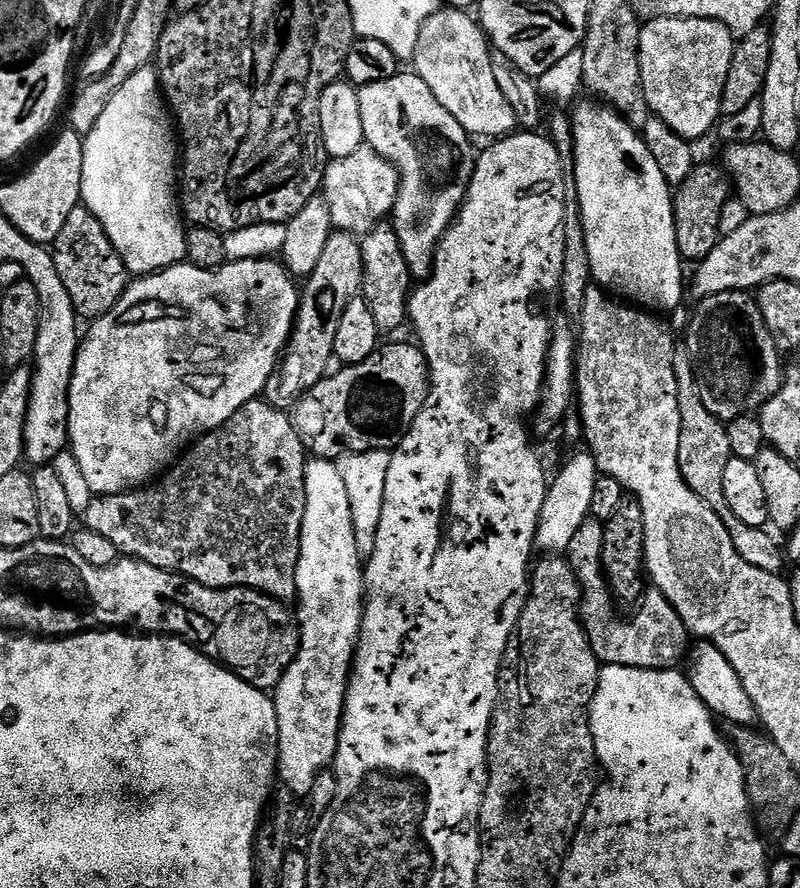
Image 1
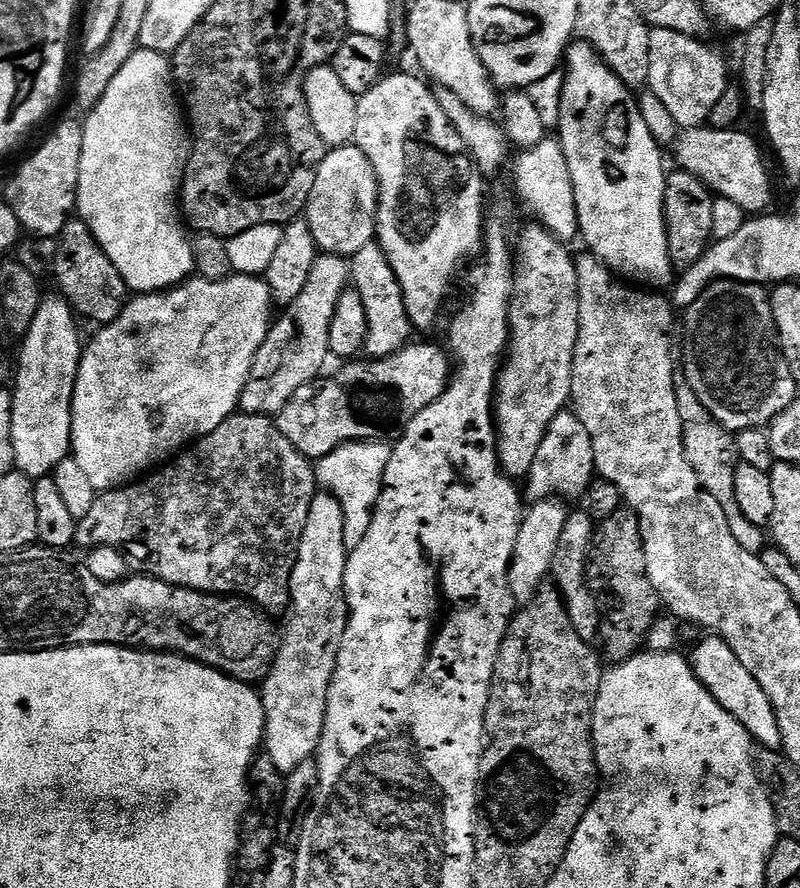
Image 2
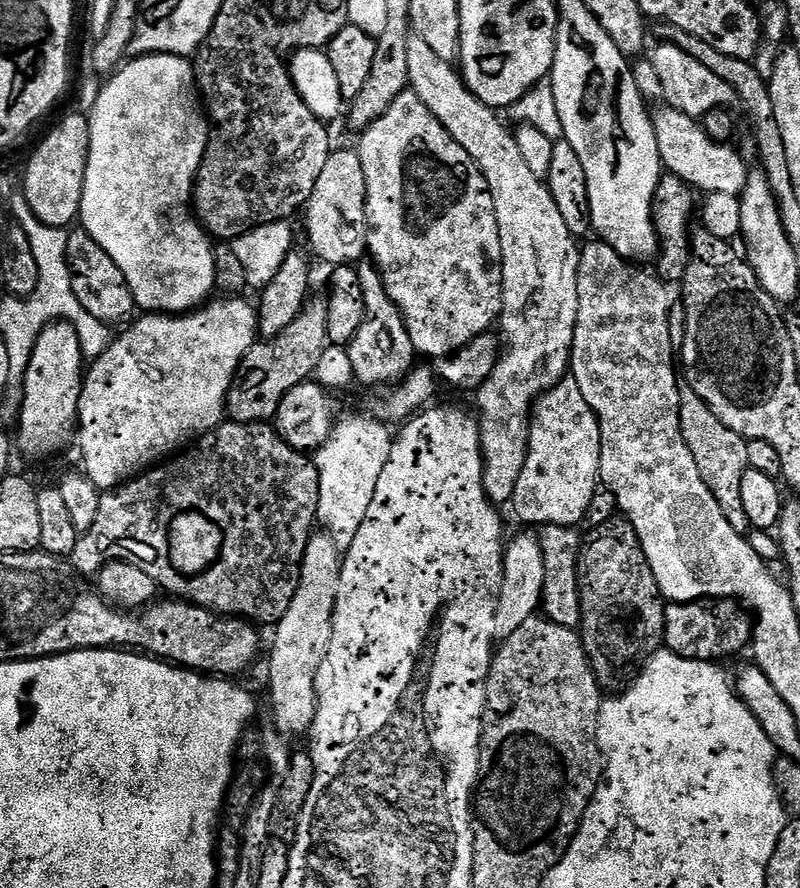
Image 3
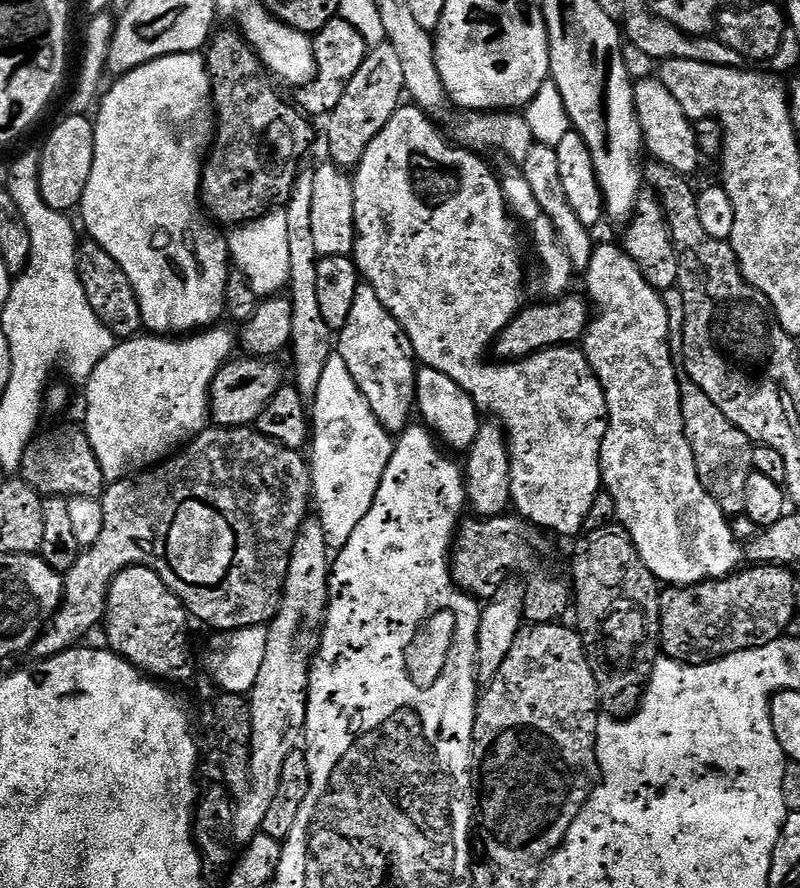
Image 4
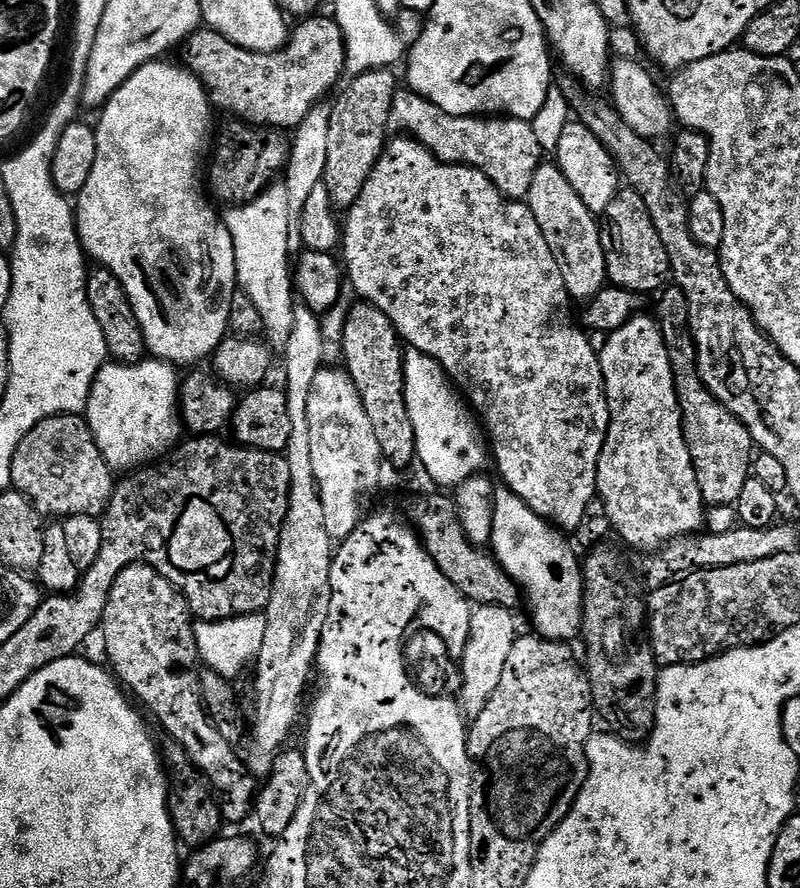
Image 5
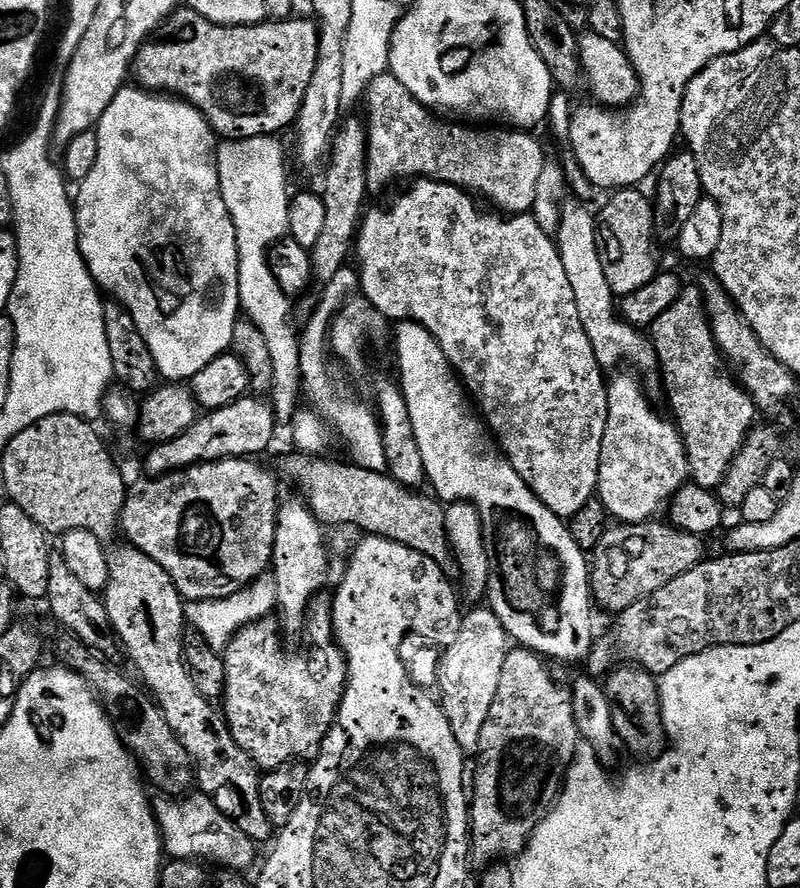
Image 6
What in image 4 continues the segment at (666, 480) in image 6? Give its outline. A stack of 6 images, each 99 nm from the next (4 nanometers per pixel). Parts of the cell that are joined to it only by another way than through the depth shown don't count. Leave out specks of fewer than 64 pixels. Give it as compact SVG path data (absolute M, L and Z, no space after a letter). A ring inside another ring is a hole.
M597 243L592 249L592 257L583 276L584 284L588 287L588 292L586 291L587 299L594 305L595 311L596 308L600 311L600 316L593 315L591 317L588 328L584 331L582 351L584 357L590 362L594 374L600 379L600 385L606 394L606 402L608 403L608 429L600 451L600 478L603 491L608 492L610 498L614 498L616 503L616 520L622 525L623 531L628 533L628 537L630 537L632 544L638 550L642 562L646 562L646 566L655 574L656 579L665 585L687 586L690 584L701 584L707 580L720 580L724 576L730 576L741 567L742 548L736 536L732 533L729 517L725 516L724 511L718 506L718 502L714 502L714 498L710 498L710 494L702 486L702 482L698 478L694 454L690 450L690 442L684 433L682 406L680 405L680 376L678 375L678 368L676 372L675 366L672 365L674 354L668 345L668 315L666 314L664 297L657 288L650 286L650 282L646 282L644 273L624 253L624 249L619 243Z

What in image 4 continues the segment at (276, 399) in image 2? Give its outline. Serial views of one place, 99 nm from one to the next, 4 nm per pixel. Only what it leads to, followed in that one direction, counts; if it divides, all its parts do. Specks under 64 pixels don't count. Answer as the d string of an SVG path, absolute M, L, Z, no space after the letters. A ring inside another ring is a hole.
M233 358L221 366L208 390L210 420L218 428L246 428L270 406L270 398L285 383L277 361L272 358Z

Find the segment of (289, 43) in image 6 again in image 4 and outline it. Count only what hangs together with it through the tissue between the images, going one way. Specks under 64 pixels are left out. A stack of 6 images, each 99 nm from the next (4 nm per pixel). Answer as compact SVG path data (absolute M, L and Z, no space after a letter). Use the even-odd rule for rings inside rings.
M343 18L326 22L326 26L322 26L322 30L315 33L312 42L316 59L316 78L311 84L301 87L297 91L300 93L294 96L295 103L309 117L327 117L328 113L334 110L334 106L338 106L342 94L346 94L346 86L350 82L350 78L354 78L354 74L358 74L358 66L362 66L369 47L362 38L362 34L358 34L358 30L354 30L354 26L350 26L350 22L346 22Z

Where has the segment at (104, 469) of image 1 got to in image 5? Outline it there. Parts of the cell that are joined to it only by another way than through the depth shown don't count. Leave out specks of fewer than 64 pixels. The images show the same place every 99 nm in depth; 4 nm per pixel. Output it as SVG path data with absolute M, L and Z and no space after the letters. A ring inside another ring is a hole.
M145 358L138 364L108 362L98 370L86 419L98 450L102 450L102 458L117 473L128 474L163 461L181 443L178 405L182 376L176 372L177 365L155 358Z

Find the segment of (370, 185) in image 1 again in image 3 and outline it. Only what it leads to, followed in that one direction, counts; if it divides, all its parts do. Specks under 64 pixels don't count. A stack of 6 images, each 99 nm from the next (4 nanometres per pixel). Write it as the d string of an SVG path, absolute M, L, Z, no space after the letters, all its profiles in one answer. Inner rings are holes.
M333 151L318 182L314 182L314 194L308 199L307 212L308 240L318 259L325 260L328 266L355 265L365 259L368 251L366 174L362 174L359 151Z

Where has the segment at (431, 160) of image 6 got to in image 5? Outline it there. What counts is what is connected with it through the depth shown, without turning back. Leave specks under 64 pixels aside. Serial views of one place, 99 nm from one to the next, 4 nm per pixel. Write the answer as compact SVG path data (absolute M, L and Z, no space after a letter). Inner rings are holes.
M411 90L397 91L390 110L390 125L400 131L397 133L407 134L429 148L442 162L482 169L509 200L523 201L527 197L530 182L534 182L534 174L542 163L538 138L529 121L446 114L446 110Z

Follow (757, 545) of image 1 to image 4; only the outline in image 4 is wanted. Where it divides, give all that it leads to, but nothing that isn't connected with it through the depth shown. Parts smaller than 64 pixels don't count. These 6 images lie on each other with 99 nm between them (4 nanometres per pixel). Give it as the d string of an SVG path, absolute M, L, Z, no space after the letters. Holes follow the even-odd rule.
M684 374L680 376L680 405L682 406L682 422L684 433L690 442L690 450L694 454L694 462L698 470L698 478L702 486L718 502L725 516L743 516L746 506L746 478L750 478L752 470L752 450L754 441L742 434L700 387Z

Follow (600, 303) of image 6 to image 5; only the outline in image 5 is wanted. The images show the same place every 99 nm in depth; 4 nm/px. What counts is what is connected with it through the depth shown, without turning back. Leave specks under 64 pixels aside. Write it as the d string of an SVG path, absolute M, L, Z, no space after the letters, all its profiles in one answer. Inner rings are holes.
M542 162L534 174L534 182L530 182L530 190L526 197L529 210L538 218L538 226L542 226L542 234L546 234L546 243L554 250L554 258L558 258L558 270L562 270L562 278L566 278L566 290L573 301L587 302L597 296L609 283L606 254L604 253L604 237L601 225L596 225L597 217L578 198L578 190L566 182L566 174L562 174L559 164Z

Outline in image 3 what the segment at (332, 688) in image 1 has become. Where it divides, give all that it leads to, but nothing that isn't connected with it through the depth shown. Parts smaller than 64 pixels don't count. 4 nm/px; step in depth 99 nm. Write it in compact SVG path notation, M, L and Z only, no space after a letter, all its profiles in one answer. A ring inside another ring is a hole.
M327 534L316 535L308 537L304 560L300 564L300 585L294 594L294 602L290 602L290 610L286 610L280 623L275 625L276 637L272 640L272 657L268 660L268 696L272 699L272 716L276 719L274 728L285 738L307 737L311 733L316 713L316 675L318 666L322 666L322 658L326 658L326 650L330 650L332 619L338 598L342 553Z

